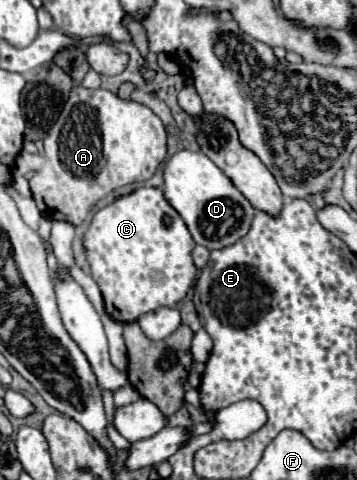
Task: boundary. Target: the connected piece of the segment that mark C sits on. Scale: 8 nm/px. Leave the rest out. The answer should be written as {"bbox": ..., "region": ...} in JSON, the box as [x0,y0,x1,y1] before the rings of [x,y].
{"bbox":[85,186,197,324],"region":[[[141,186],[135,192],[125,194],[113,204],[101,208],[85,234],[85,248],[91,266],[91,276],[99,284],[105,300],[105,312],[121,324],[135,322],[141,314],[151,312],[159,306],[173,308],[179,300],[185,298],[197,276],[197,268],[191,258],[195,242],[183,218],[177,214],[177,210],[173,210],[173,206],[169,206],[161,188]]]}

